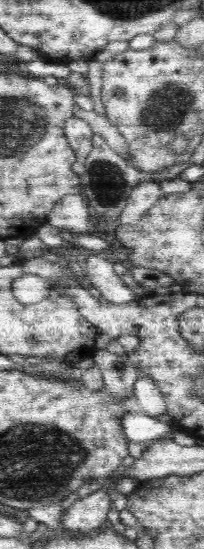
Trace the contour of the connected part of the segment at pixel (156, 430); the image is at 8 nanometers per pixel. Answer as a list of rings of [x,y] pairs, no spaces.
[[[127,412],[122,417],[122,427],[132,443],[148,443],[163,438],[170,433],[171,423],[160,418],[152,418],[146,414]]]

